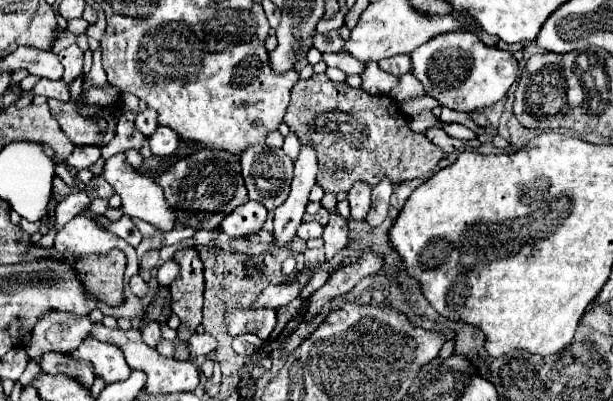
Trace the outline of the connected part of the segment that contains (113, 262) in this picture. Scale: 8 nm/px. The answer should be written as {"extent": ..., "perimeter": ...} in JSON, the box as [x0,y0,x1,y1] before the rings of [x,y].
{"extent":[77,250,125,306],"perimeter":[[[111,250],[107,256],[87,256],[77,264],[77,276],[97,300],[117,306],[123,300],[125,256],[121,250]]]}

